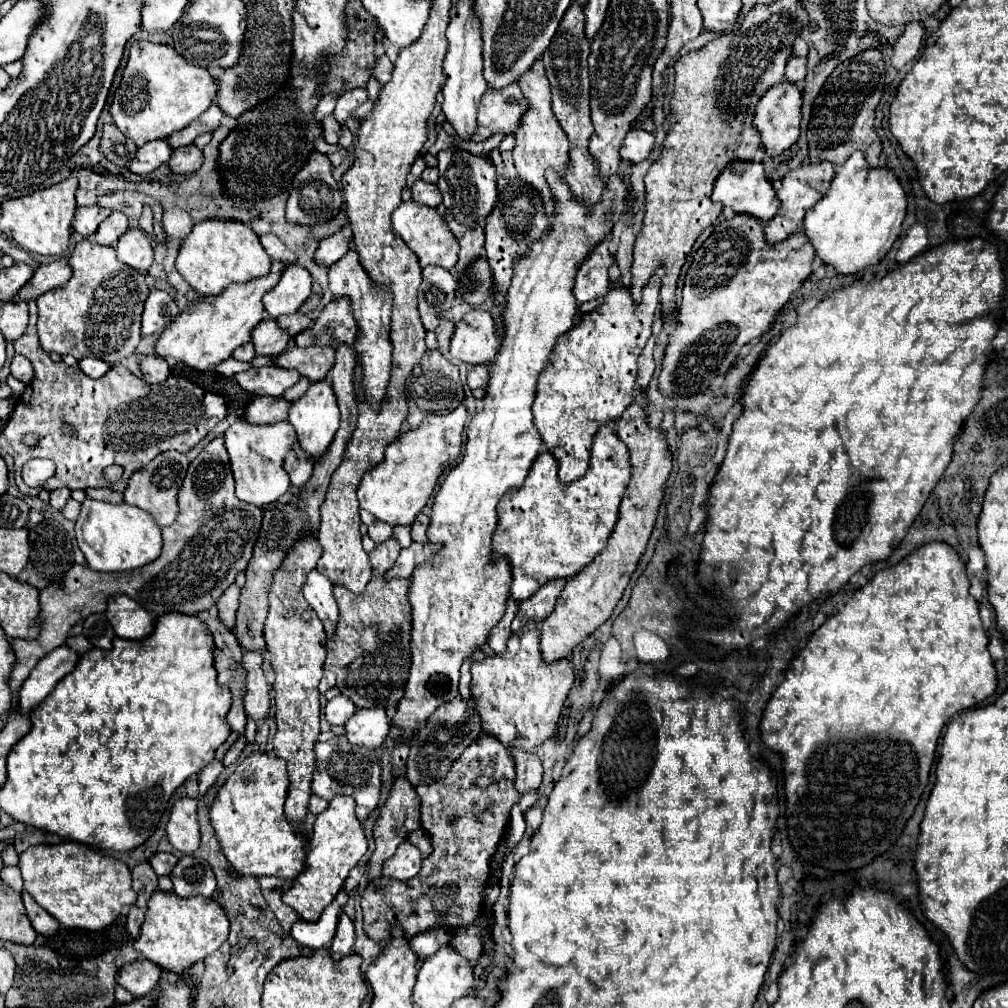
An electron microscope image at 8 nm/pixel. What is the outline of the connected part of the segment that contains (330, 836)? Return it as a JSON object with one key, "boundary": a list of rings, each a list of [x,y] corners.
{"boundary":[[[336,796],[330,806],[316,816],[306,870],[294,880],[296,884],[292,884],[292,888],[282,894],[282,902],[294,908],[306,922],[316,922],[320,918],[322,910],[336,898],[338,890],[344,886],[348,872],[368,850],[364,830],[354,814],[354,806],[356,802],[352,796]]]}

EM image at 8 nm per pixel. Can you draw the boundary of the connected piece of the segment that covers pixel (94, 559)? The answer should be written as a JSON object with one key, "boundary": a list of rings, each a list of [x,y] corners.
{"boundary":[[[84,500],[76,520],[76,540],[86,556],[86,564],[98,572],[140,568],[156,560],[162,550],[162,534],[154,516],[126,502],[110,504],[102,500]]]}

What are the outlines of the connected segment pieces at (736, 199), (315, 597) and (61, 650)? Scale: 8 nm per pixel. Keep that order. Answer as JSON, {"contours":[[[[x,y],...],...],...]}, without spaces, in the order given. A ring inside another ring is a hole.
{"contours":[[[[734,162],[734,164],[730,164],[726,168],[726,172],[722,172],[722,176],[718,176],[714,192],[712,192],[712,200],[720,202],[722,206],[732,208],[736,214],[746,214],[746,216],[752,216],[760,222],[772,220],[774,214],[778,212],[776,192],[764,176],[764,166],[758,162]]],[[[312,570],[308,574],[308,580],[302,588],[304,598],[308,600],[308,604],[316,610],[318,618],[324,624],[326,636],[334,636],[336,624],[338,624],[338,604],[332,596],[332,582],[326,580],[326,576],[322,576],[318,570]]],[[[68,644],[58,646],[50,654],[46,654],[20,690],[22,712],[28,712],[30,708],[38,706],[54,690],[56,682],[74,670],[76,662],[78,654]]]]}

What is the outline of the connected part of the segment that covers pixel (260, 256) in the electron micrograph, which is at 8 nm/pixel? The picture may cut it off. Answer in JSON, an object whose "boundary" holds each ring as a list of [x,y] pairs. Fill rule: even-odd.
{"boundary":[[[208,218],[194,224],[190,236],[182,242],[176,268],[200,296],[210,296],[222,292],[232,282],[266,276],[266,272],[270,272],[270,256],[262,248],[256,232],[246,224],[226,218]]]}

